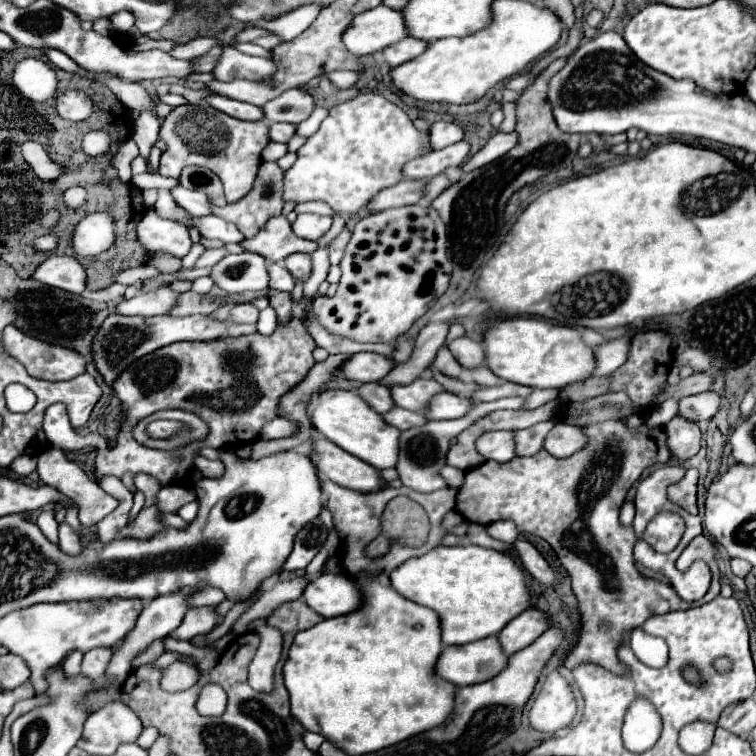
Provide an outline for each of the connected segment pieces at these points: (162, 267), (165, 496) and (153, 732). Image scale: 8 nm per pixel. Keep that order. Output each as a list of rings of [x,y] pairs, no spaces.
[[[156,252],[156,268],[160,272],[178,272],[182,268],[182,262],[170,252]]]
[[[172,484],[172,486],[160,488],[156,496],[156,506],[160,512],[176,512],[180,506],[184,506],[190,500],[196,500],[196,492],[192,486]]]
[[[154,727],[144,728],[142,733],[137,739],[140,740],[140,744],[138,745],[148,751],[151,748],[152,744],[154,743],[154,740],[156,740],[158,736],[159,732],[156,728]]]

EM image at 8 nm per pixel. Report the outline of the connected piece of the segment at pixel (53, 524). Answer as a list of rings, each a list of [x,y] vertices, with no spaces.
[[[44,508],[36,520],[36,524],[40,526],[40,530],[54,542],[58,542],[58,522],[54,518],[54,512],[52,508]]]

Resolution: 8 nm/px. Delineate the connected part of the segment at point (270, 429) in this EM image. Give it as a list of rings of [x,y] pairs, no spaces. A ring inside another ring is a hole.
[[[276,418],[272,422],[268,422],[262,432],[260,432],[260,438],[266,440],[266,438],[282,438],[286,434],[292,434],[294,432],[294,424],[288,422],[288,420],[282,420],[282,418]]]

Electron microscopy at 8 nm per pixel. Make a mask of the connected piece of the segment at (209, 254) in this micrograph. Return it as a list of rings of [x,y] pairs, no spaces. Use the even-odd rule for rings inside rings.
[[[216,248],[216,250],[206,250],[194,264],[194,268],[210,268],[218,264],[226,256],[226,248]]]

